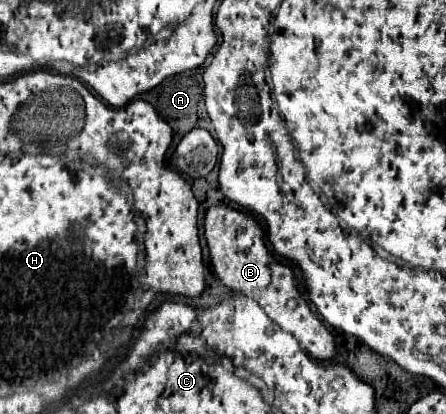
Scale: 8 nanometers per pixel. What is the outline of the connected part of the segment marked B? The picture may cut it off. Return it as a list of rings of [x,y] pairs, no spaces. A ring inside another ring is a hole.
[[[216,205],[208,209],[204,227],[206,227],[204,235],[212,257],[212,267],[220,277],[220,281],[226,287],[230,287],[234,293],[242,293],[258,301],[258,305],[266,311],[266,315],[282,329],[292,333],[314,359],[320,359],[320,361],[332,359],[336,353],[332,333],[310,311],[302,291],[298,289],[292,269],[286,263],[278,263],[270,255],[266,247],[266,233],[258,217],[252,213],[232,209],[228,205]],[[290,301],[294,301],[296,305],[290,307],[288,305]]]

